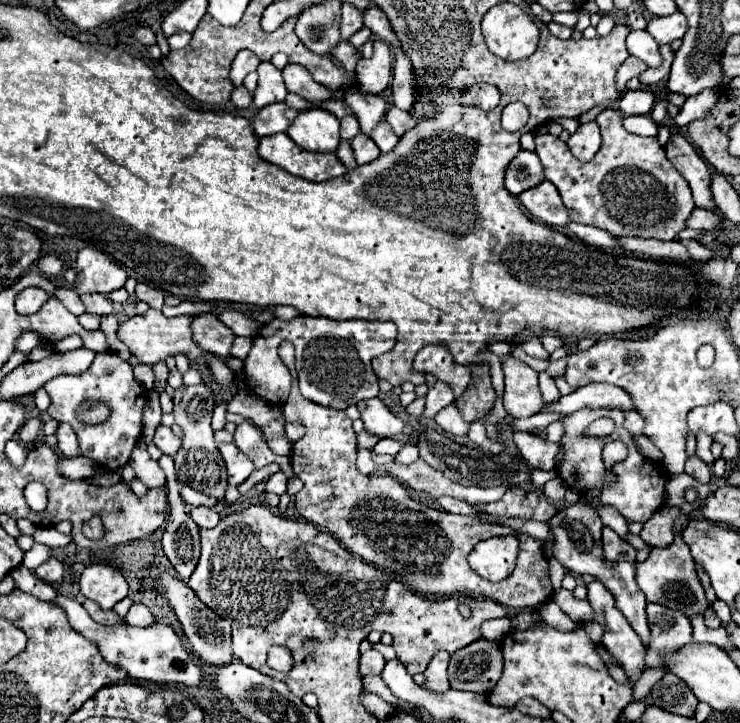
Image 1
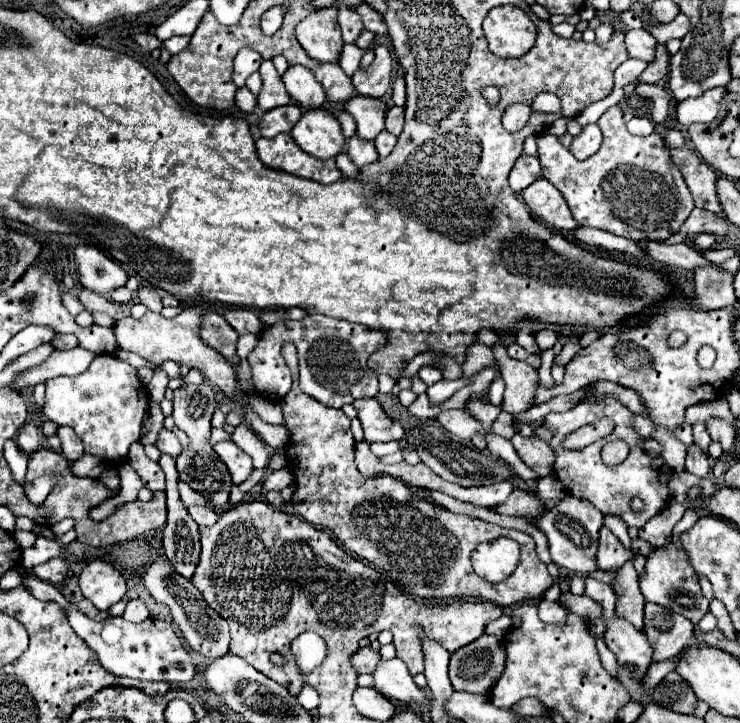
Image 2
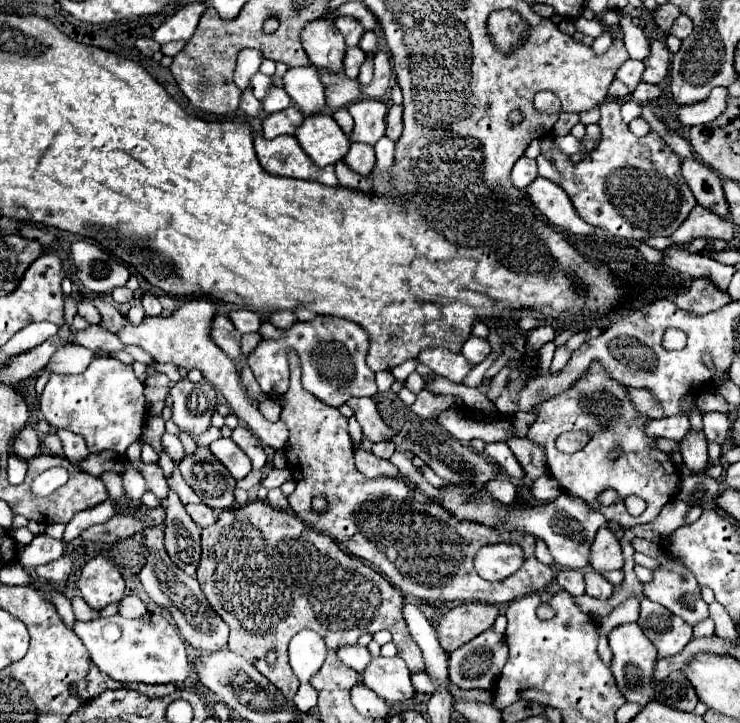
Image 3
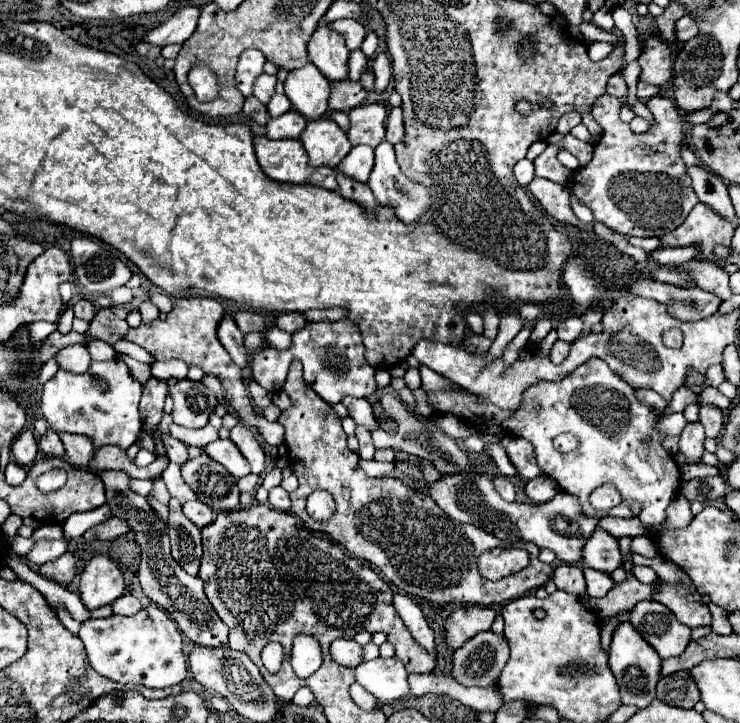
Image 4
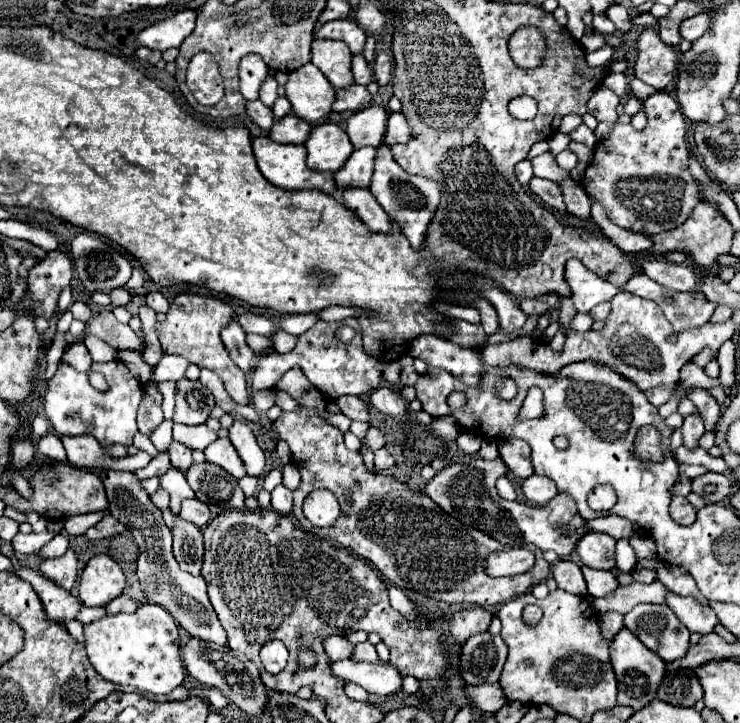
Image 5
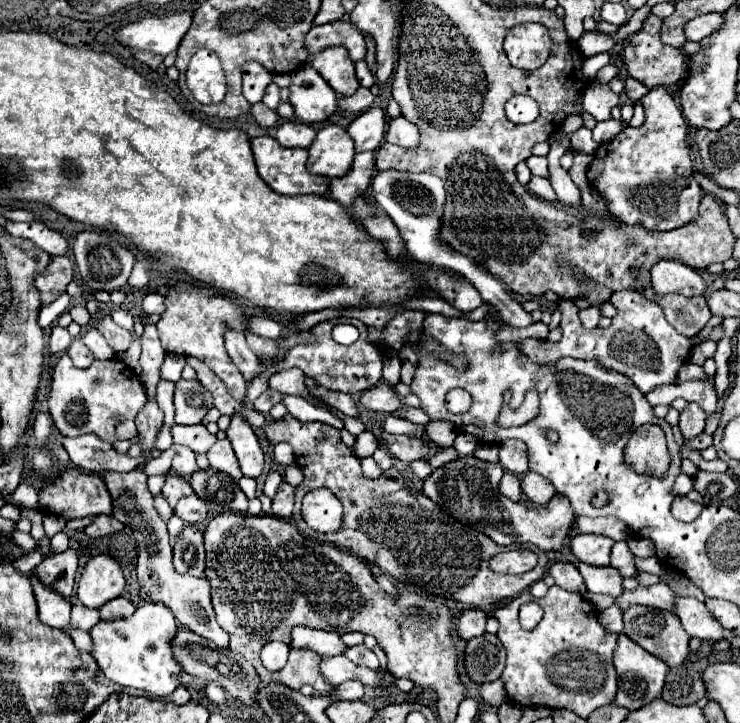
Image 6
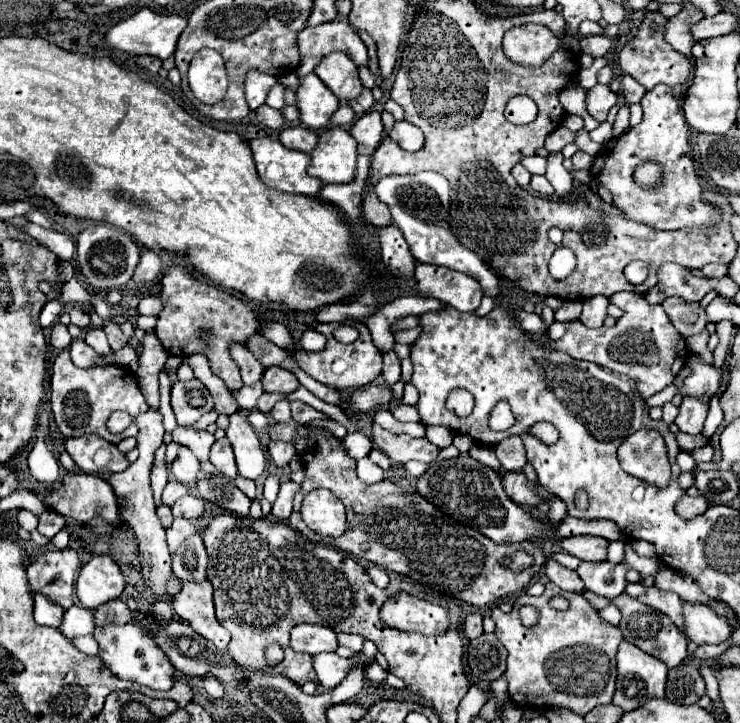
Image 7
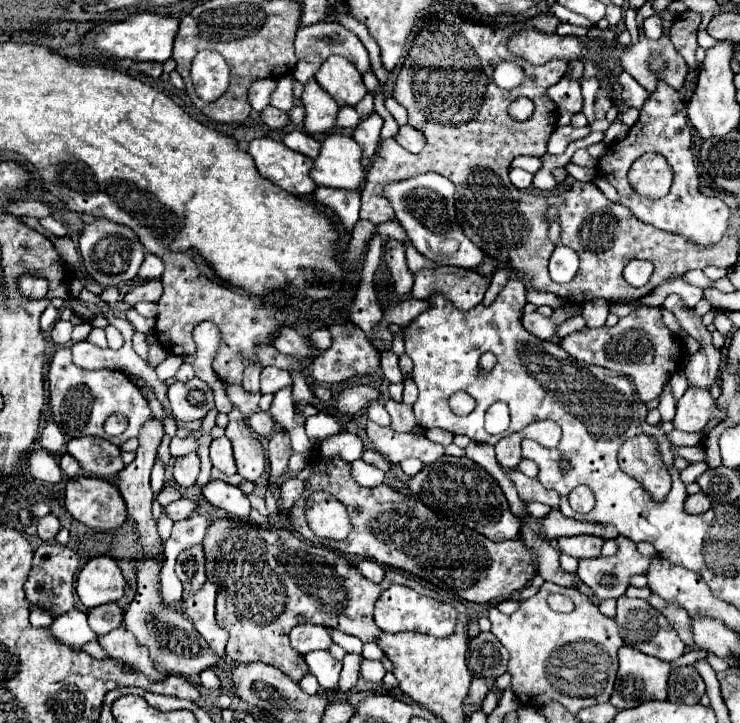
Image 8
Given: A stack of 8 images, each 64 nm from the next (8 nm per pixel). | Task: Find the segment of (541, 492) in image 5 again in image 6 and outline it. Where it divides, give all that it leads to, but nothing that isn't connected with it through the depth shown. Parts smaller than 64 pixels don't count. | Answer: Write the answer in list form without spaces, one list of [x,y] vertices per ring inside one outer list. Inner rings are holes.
[[[528,472],[522,476],[522,490],[532,502],[542,506],[548,504],[548,500],[556,494],[556,490],[546,480],[542,480],[542,476],[534,472]]]

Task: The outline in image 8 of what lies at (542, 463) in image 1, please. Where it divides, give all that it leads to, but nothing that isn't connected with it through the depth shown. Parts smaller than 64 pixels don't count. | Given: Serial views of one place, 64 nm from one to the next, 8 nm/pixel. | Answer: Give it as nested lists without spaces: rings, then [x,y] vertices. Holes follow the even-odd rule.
[[[522,432],[520,434],[512,434],[512,436],[504,436],[494,446],[500,466],[504,466],[504,468],[516,468],[518,466],[518,462],[522,460],[522,452],[520,452],[520,440],[522,438],[524,438]]]

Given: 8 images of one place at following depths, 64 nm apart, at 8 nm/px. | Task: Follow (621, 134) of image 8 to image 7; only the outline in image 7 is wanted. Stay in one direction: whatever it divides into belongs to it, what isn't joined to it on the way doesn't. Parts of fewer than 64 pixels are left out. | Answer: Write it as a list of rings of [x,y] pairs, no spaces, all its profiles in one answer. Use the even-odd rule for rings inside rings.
[[[629,106],[621,107],[617,113],[616,119],[613,123],[613,137],[618,138],[630,128],[629,124],[630,111]]]

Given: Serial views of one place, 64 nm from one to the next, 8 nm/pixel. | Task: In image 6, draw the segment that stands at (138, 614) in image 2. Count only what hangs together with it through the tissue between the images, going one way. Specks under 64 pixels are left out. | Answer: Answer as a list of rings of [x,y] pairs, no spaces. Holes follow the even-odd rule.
[[[122,596],[106,602],[98,612],[100,612],[100,620],[120,620],[120,618],[126,618],[126,616],[132,616],[134,614],[134,604]]]

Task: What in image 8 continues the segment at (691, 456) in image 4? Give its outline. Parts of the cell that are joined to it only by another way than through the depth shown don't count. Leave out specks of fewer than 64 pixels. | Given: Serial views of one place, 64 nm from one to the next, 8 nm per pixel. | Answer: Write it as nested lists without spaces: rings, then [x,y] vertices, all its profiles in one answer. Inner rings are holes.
[[[688,386],[684,396],[678,400],[672,424],[682,432],[702,432],[704,426],[716,416],[724,416],[724,410],[714,404],[710,390]]]

